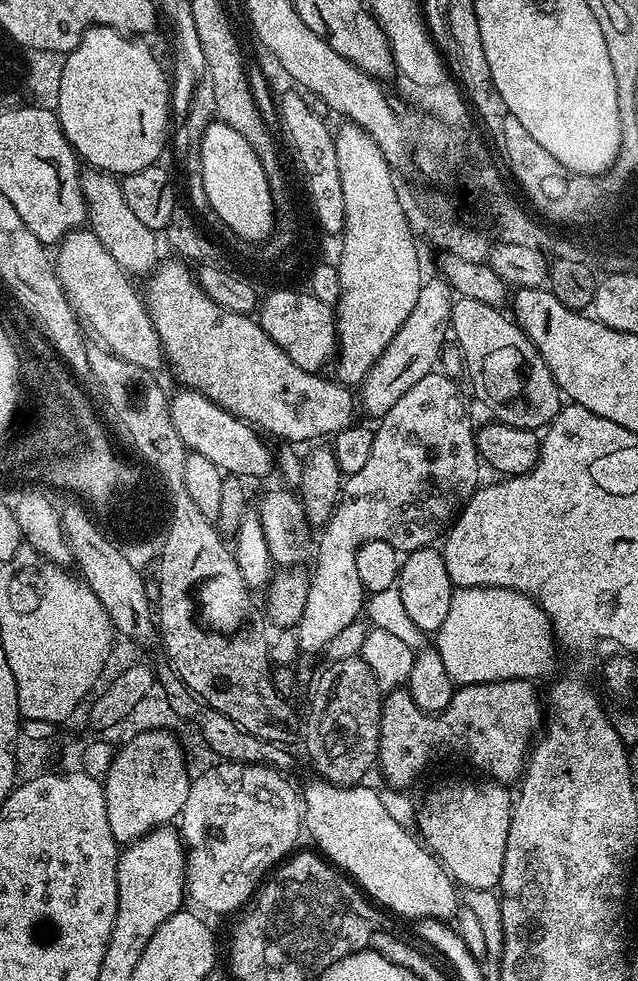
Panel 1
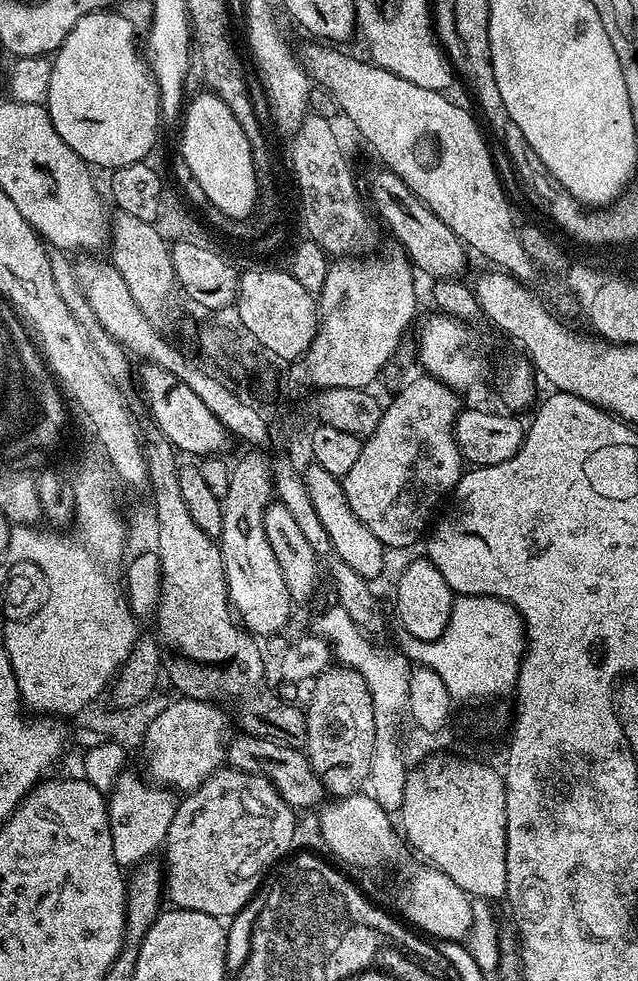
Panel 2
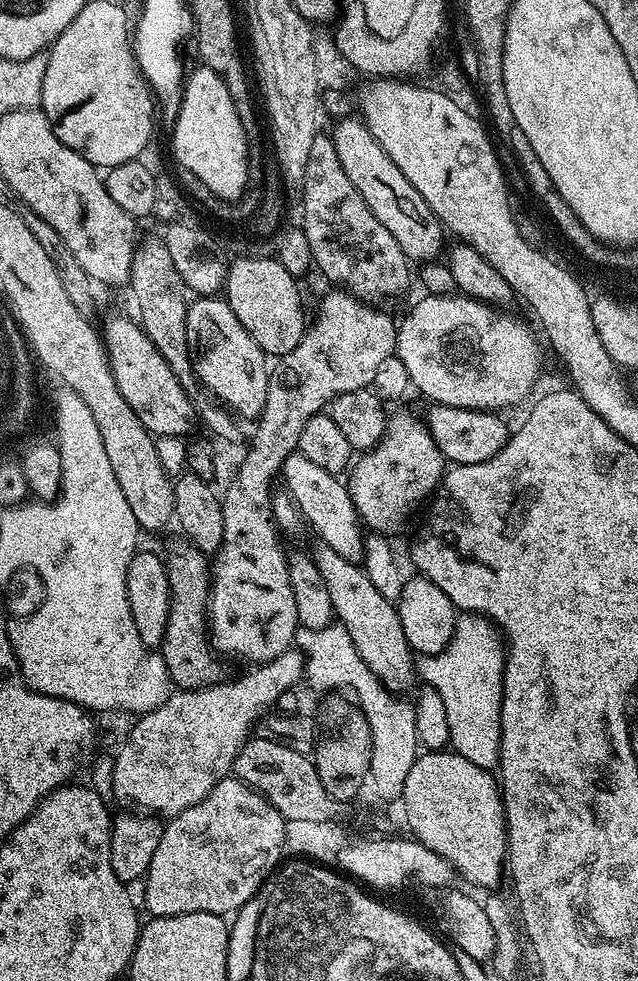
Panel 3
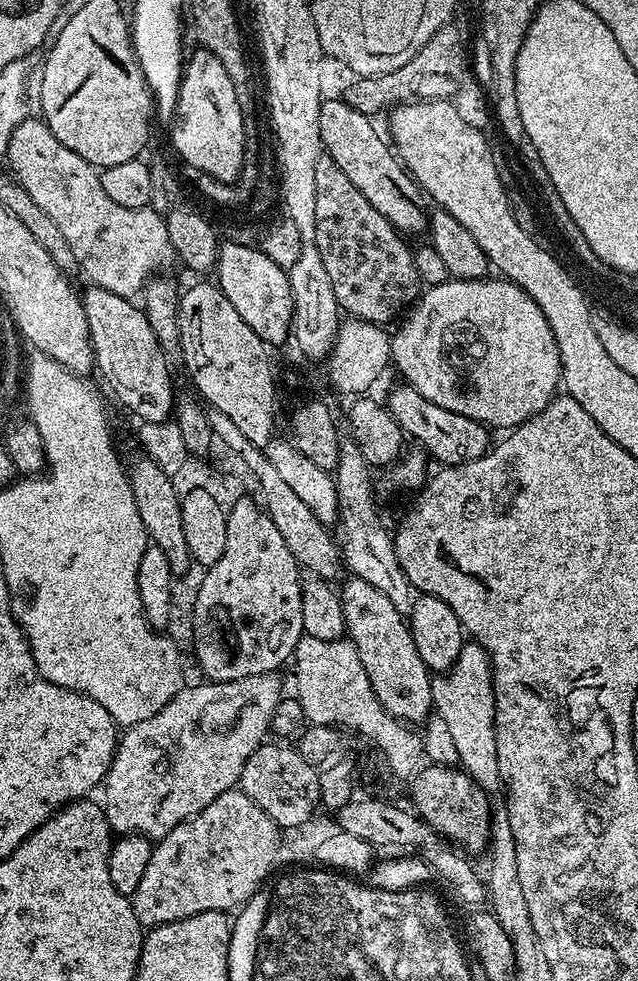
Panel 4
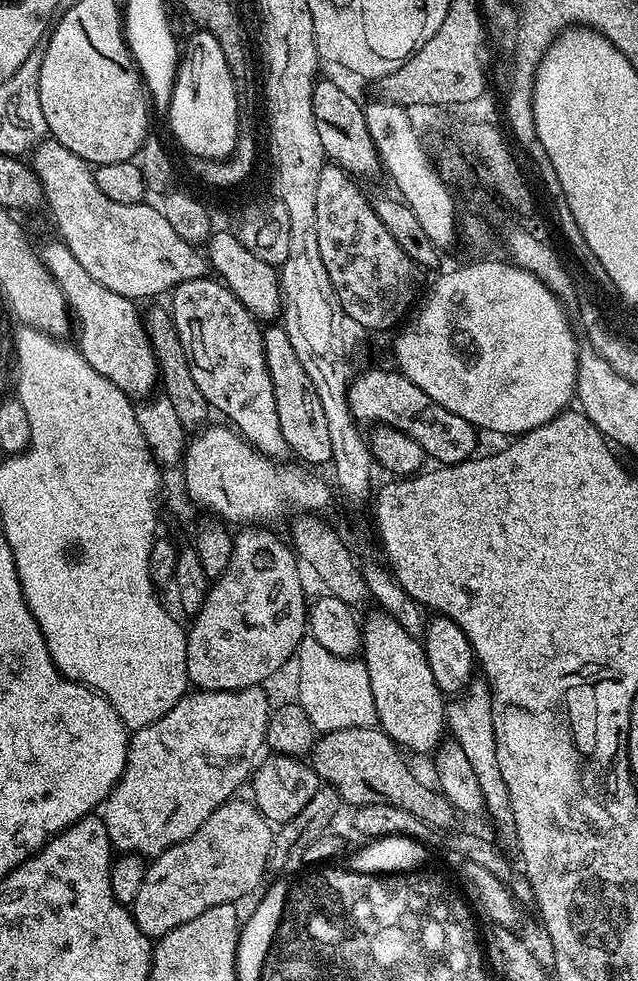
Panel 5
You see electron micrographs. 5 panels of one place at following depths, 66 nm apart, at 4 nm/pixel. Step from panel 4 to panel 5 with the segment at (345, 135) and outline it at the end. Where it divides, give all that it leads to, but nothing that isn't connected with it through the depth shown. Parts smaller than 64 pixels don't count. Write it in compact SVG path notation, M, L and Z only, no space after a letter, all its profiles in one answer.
M317 79L312 95L314 126L318 126L318 138L322 138L322 150L331 163L343 168L353 178L372 176L380 172L382 163L374 138L366 126L361 101L356 101L346 89L332 80Z

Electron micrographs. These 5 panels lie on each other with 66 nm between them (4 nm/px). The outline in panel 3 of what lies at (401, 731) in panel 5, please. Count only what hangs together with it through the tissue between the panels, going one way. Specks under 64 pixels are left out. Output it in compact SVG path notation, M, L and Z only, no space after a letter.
M318 538L313 539L312 548L312 556L322 574L322 582L326 582L326 590L330 594L335 619L350 634L360 657L384 683L385 688L393 694L408 694L404 692L418 684L418 677L414 653L406 642L400 615L396 613L396 604L379 592L360 564L342 558Z

